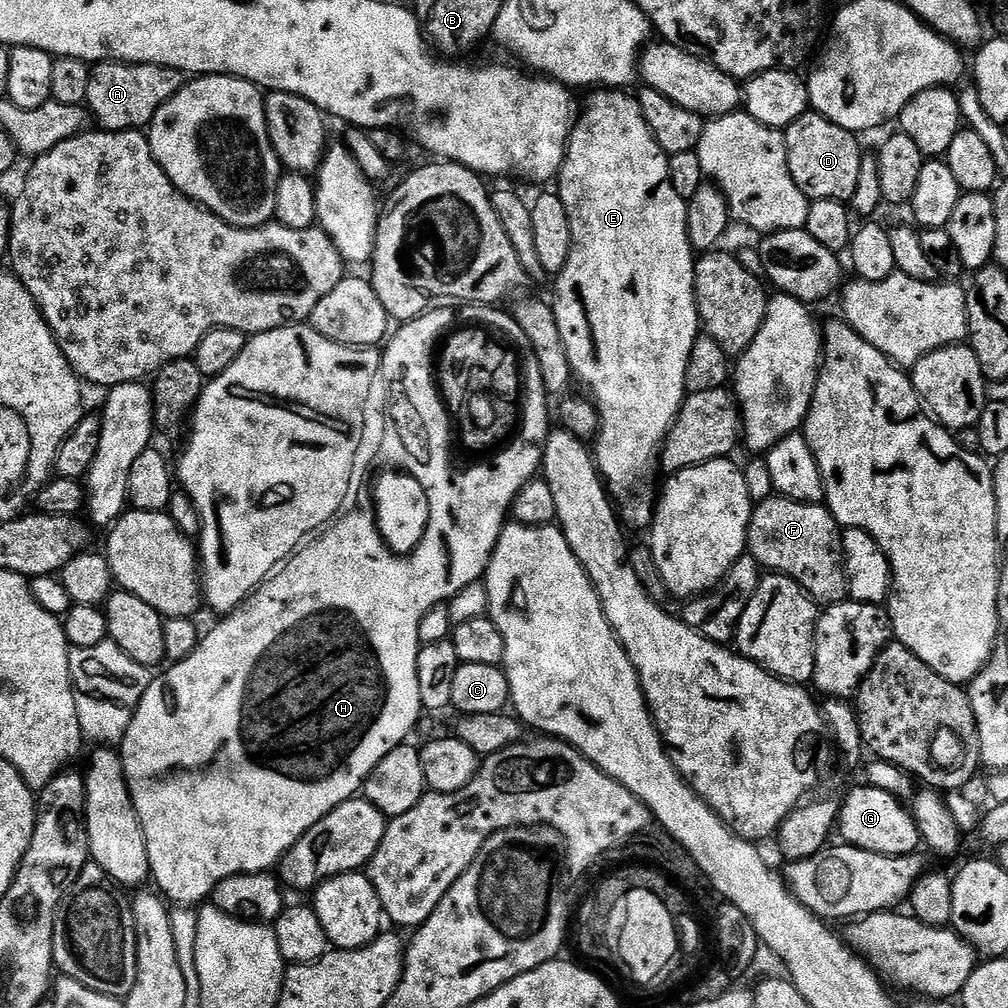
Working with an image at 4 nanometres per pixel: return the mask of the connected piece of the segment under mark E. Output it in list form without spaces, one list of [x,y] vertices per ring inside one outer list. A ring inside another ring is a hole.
[[[600,90],[596,97],[588,104],[588,109],[579,113],[578,119],[572,125],[572,137],[568,139],[568,152],[564,156],[564,164],[560,167],[558,177],[558,194],[566,206],[566,214],[570,218],[570,258],[566,258],[566,266],[555,277],[554,286],[560,290],[560,316],[588,316],[588,324],[592,324],[592,340],[596,340],[596,352],[592,352],[592,360],[584,360],[580,356],[580,348],[588,348],[588,340],[584,340],[584,324],[580,324],[580,340],[568,340],[572,344],[572,358],[576,360],[576,367],[571,371],[577,377],[584,379],[586,387],[592,391],[591,399],[598,417],[598,431],[595,433],[596,448],[594,444],[594,459],[596,470],[606,481],[607,491],[618,509],[618,516],[629,529],[644,528],[651,525],[654,515],[654,505],[658,500],[658,484],[656,488],[656,468],[654,460],[661,455],[662,445],[668,438],[668,431],[672,423],[680,415],[680,405],[686,399],[686,362],[690,362],[690,350],[694,350],[694,342],[701,335],[702,325],[700,315],[696,309],[696,261],[694,249],[688,237],[688,206],[680,197],[678,190],[672,188],[668,177],[667,152],[662,151],[650,126],[640,113],[640,105],[631,95],[620,90]]]

